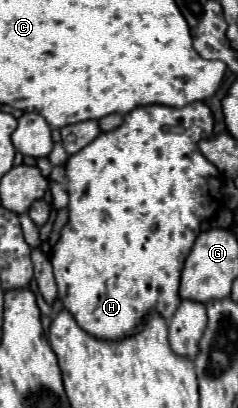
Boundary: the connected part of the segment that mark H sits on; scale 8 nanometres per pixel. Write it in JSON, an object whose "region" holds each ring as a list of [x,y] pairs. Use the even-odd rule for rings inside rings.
{"region":[[[197,101],[181,109],[165,107],[165,105],[147,105],[147,107],[137,107],[129,111],[123,119],[123,125],[117,127],[115,131],[101,133],[93,143],[89,143],[85,149],[79,153],[71,155],[67,165],[65,165],[65,177],[67,177],[67,193],[69,193],[69,221],[61,231],[61,237],[57,245],[52,248],[51,264],[55,281],[59,287],[59,299],[65,305],[67,311],[73,313],[75,321],[79,327],[83,327],[89,335],[95,335],[99,339],[125,339],[127,335],[135,335],[135,331],[143,329],[145,317],[151,313],[159,313],[163,319],[171,319],[175,315],[175,307],[179,307],[181,297],[179,297],[179,275],[183,271],[183,259],[187,259],[187,251],[191,251],[191,243],[195,243],[195,235],[199,235],[199,227],[205,221],[207,213],[215,211],[211,203],[219,203],[217,199],[221,197],[221,177],[219,171],[213,163],[209,163],[197,143],[201,139],[211,139],[213,137],[213,113],[211,109]]]}

